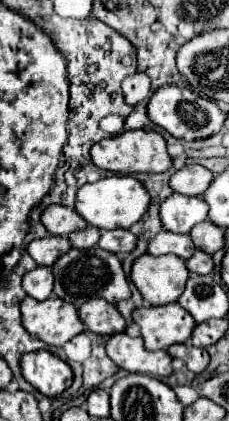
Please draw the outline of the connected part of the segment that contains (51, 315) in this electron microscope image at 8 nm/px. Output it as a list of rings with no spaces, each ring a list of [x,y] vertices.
[[[26,297],[20,303],[20,313],[24,329],[52,347],[62,347],[74,335],[84,331],[76,307],[58,297],[48,297],[46,301]]]

